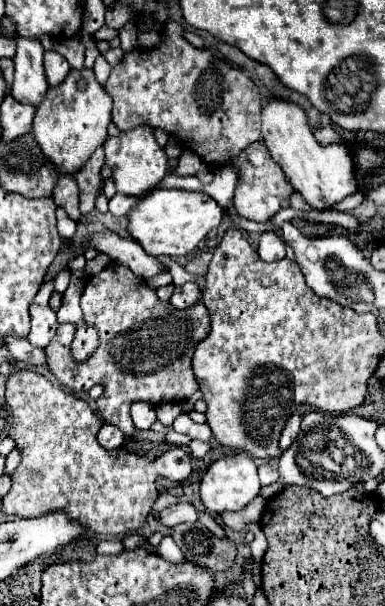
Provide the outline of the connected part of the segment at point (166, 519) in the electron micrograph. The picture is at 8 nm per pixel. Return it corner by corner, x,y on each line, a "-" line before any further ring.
180,502
180,504
174,504
166,510
160,512
160,522
164,526
170,526
174,528
176,524
182,524
182,522
196,522
198,520
198,508
190,502

